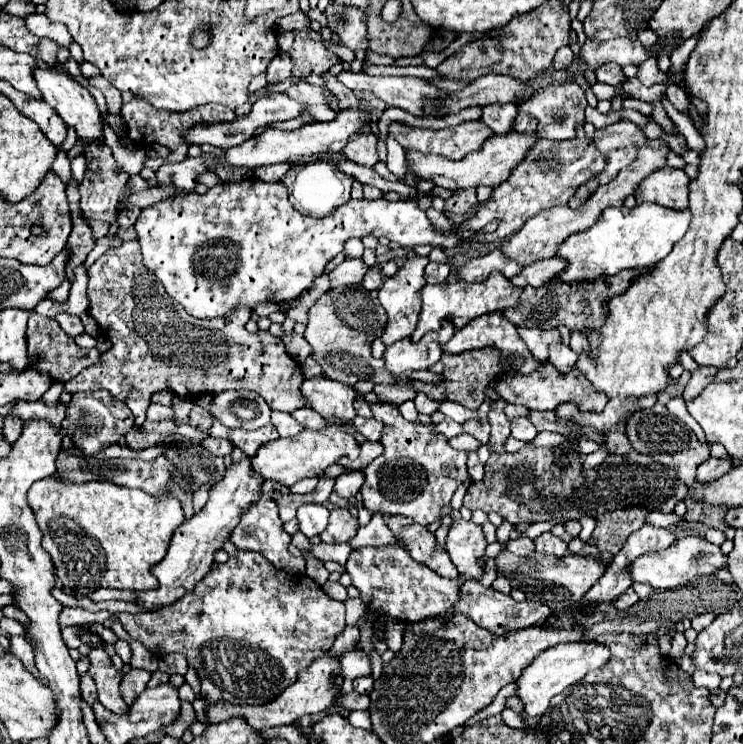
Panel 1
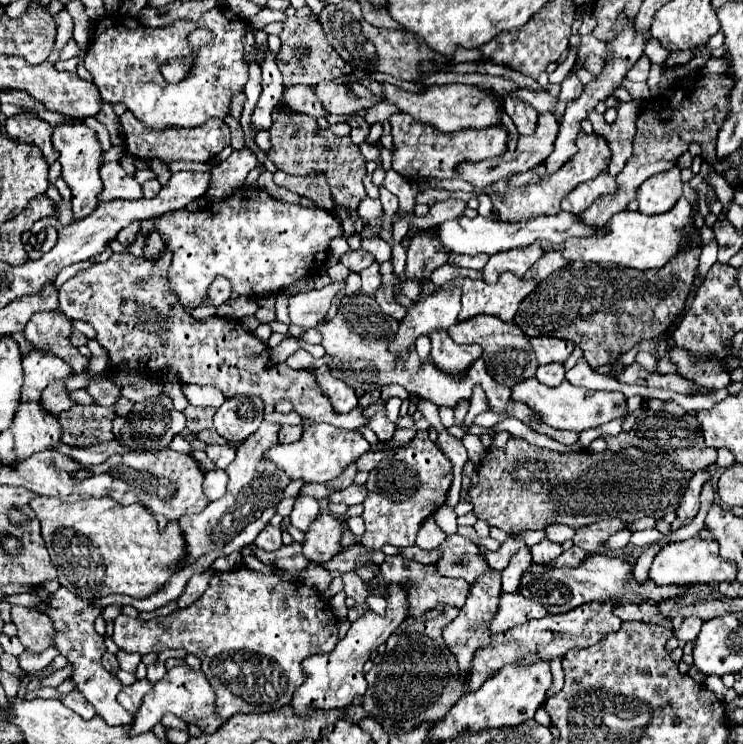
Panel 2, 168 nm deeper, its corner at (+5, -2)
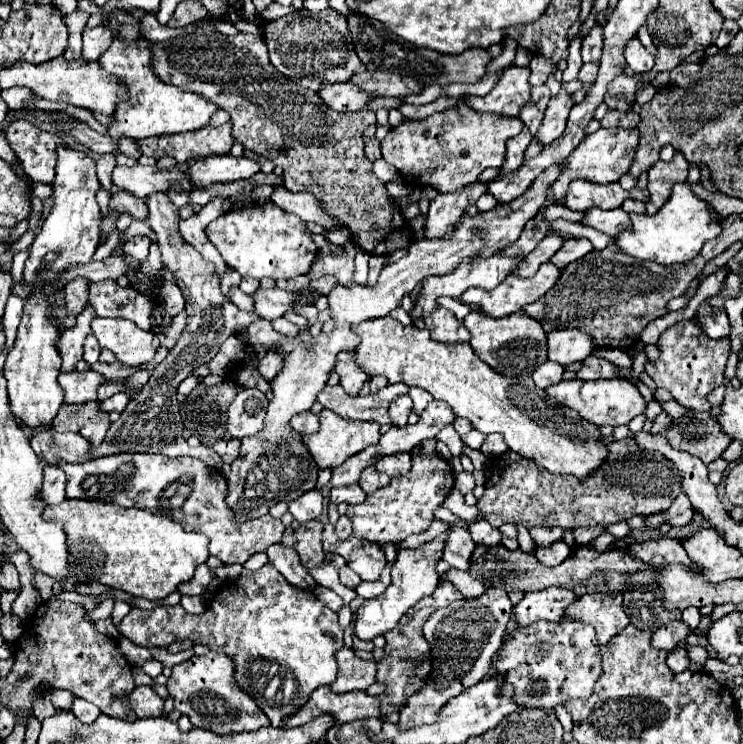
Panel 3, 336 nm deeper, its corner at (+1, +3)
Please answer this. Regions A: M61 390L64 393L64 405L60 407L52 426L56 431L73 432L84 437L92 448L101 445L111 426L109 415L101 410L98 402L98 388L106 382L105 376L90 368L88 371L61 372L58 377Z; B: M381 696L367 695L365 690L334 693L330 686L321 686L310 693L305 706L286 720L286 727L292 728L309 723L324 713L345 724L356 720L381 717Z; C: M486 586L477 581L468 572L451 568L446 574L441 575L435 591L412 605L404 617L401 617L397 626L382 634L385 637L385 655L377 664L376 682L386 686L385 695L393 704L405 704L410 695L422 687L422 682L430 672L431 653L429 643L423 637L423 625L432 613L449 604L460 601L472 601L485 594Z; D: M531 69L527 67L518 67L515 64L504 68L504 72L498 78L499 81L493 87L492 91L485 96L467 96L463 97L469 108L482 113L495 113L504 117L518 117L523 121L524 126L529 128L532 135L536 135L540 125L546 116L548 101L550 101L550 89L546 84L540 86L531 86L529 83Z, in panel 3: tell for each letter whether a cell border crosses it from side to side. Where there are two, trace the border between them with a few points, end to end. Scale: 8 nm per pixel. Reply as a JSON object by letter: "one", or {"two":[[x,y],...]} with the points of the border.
{"A":{"two":[[97,401],[92,400],[82,404],[64,404]]},"B":"one","C":{"two":[[441,580],[446,579],[465,600]]},"D":{"two":[[532,86],[530,98],[518,112],[518,115]]}}

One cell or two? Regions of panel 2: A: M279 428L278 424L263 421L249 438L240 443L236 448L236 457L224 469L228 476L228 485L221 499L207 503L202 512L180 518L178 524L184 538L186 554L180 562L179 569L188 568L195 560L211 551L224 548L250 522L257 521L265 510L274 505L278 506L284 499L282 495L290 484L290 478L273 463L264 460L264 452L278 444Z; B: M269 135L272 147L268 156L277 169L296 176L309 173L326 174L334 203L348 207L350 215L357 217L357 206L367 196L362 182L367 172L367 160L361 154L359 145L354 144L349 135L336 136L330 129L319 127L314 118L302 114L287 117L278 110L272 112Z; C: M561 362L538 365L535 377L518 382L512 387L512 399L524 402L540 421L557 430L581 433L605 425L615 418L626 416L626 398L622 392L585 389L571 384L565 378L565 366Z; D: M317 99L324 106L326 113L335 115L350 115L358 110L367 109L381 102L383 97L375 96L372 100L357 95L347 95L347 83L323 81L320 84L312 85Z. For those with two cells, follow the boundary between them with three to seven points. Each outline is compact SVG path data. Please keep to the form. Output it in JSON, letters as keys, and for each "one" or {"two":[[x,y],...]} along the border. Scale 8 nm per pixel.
{"A":"one","B":"one","C":{"two":[[534,377],[542,383],[553,386],[565,379]]},"D":"one"}

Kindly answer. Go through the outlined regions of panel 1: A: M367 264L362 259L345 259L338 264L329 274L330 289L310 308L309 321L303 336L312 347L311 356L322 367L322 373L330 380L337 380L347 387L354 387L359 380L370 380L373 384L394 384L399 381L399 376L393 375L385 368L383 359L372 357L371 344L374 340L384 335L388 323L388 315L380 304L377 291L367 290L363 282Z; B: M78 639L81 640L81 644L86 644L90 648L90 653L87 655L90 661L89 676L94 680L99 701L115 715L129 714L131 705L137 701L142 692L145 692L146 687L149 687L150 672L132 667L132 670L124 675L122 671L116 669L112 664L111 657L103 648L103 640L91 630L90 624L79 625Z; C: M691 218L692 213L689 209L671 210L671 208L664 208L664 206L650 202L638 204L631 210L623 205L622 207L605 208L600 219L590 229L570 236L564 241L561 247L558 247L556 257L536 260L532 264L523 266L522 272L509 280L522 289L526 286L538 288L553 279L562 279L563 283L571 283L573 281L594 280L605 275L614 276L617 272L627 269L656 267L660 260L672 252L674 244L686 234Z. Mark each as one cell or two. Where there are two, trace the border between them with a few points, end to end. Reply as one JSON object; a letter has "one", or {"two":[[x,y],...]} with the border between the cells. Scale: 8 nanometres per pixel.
{"A":{"two":[[360,283],[336,287],[329,291]]},"B":{"two":[[125,675],[120,680],[119,690],[121,697],[130,705]]},"C":{"two":[[556,257],[562,258],[566,262],[566,266],[555,278]]}}

